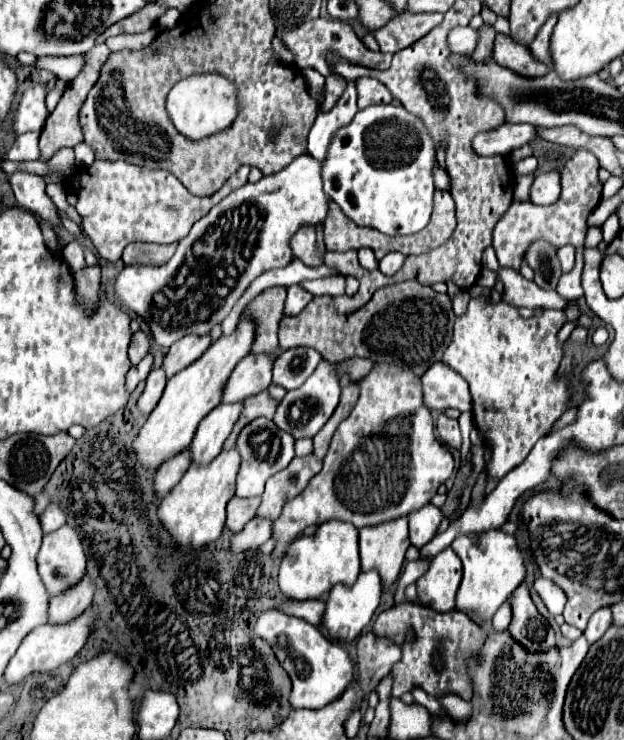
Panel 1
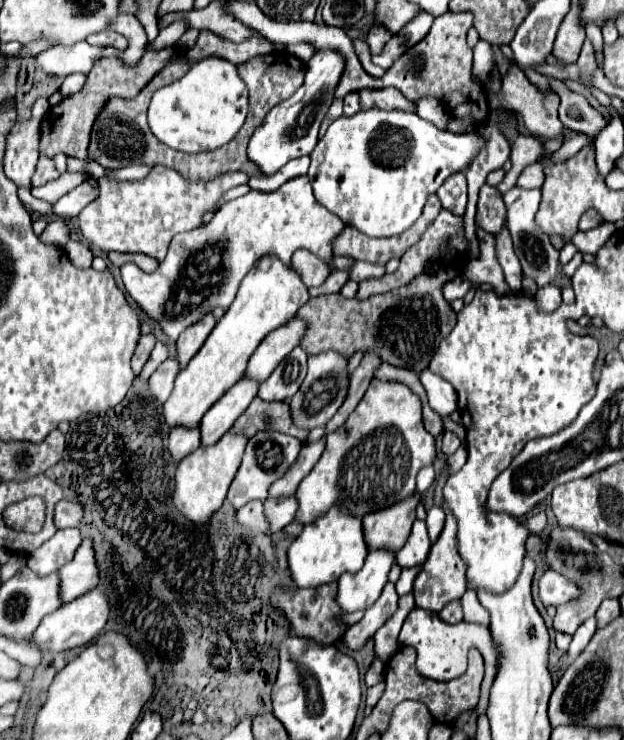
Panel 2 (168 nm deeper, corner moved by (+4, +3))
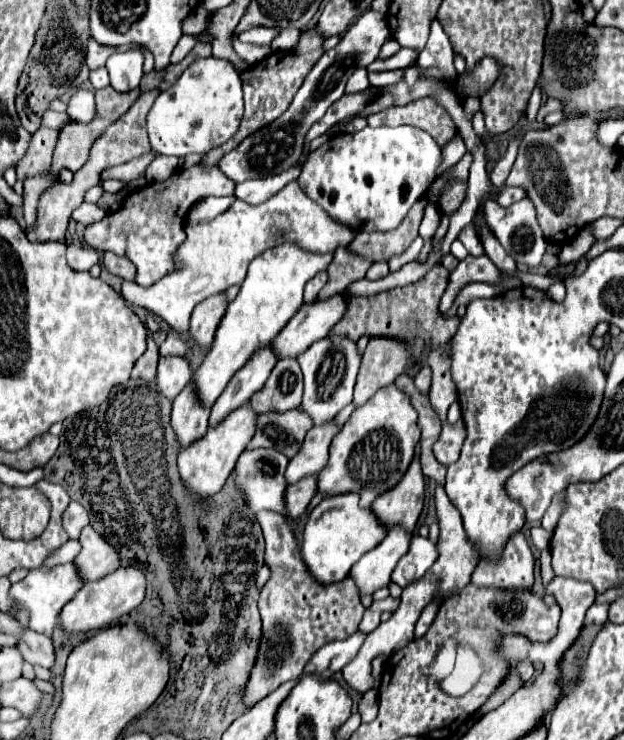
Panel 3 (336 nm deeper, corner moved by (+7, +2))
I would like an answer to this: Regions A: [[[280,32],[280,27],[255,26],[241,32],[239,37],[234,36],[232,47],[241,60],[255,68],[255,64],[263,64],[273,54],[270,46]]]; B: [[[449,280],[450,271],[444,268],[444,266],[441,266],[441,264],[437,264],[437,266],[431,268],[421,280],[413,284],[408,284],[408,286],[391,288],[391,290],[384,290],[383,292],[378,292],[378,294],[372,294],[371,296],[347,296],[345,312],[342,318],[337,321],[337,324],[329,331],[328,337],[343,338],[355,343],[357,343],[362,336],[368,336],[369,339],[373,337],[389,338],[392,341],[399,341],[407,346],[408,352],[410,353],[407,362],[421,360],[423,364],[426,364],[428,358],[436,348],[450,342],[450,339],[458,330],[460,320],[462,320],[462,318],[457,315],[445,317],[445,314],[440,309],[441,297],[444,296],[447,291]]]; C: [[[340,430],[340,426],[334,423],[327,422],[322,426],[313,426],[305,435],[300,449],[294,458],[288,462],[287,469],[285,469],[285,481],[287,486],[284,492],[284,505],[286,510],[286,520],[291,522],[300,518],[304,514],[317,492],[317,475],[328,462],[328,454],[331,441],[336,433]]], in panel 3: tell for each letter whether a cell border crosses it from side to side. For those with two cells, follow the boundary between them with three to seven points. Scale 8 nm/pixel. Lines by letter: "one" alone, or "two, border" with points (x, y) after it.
A: two, border (239, 37), (244, 42), (269, 46)
B: one
C: two, border (317, 474), (313, 473), (287, 485)

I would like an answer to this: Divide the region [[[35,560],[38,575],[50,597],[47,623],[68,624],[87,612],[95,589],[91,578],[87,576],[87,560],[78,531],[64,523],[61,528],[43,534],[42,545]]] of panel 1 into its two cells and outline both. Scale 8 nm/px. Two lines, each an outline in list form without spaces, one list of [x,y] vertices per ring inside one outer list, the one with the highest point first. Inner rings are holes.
[[[64,523],[61,528],[43,534],[42,545],[36,555],[37,571],[49,597],[67,592],[87,576],[87,560],[78,531]]]
[[[85,576],[81,582],[49,599],[48,620],[51,625],[68,624],[77,620],[91,606],[95,592],[91,578]]]

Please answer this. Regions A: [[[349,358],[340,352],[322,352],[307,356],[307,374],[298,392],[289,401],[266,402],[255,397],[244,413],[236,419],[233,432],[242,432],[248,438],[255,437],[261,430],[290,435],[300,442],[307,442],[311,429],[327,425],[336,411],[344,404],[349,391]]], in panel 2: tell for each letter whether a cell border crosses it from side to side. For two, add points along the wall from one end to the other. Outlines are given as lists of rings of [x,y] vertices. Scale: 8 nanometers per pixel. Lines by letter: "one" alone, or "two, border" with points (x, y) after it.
A: two, border (288, 401), (292, 421), (298, 427), (309, 430)

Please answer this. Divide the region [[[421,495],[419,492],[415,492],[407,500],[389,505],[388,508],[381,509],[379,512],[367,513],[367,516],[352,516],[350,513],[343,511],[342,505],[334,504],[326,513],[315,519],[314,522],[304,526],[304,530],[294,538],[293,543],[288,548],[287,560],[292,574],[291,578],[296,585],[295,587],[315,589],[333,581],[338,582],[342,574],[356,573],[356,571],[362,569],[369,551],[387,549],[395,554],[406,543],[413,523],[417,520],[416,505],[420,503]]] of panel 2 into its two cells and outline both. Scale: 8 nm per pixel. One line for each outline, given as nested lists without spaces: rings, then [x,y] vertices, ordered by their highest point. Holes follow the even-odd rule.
[[[415,492],[407,500],[363,516],[364,537],[369,551],[387,549],[395,554],[401,549],[417,520],[416,505],[420,503],[421,495]]]
[[[334,504],[314,522],[304,526],[304,530],[294,538],[287,551],[295,587],[315,589],[333,581],[338,582],[344,573],[356,573],[362,569],[369,553],[362,521],[363,516],[352,516],[343,511],[342,505]]]

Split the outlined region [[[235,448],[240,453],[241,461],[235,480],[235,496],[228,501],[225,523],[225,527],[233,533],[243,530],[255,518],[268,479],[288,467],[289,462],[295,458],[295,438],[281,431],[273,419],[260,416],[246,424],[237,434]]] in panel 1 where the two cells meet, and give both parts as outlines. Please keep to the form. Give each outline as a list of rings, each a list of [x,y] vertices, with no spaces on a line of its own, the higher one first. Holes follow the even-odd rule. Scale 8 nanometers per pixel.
[[[260,416],[246,424],[237,434],[236,450],[240,453],[240,467],[235,480],[235,495],[239,498],[261,497],[268,479],[288,467],[295,458],[295,438],[281,431],[273,419]]]
[[[235,495],[230,498],[225,527],[233,533],[243,530],[244,526],[255,518],[260,503],[261,497],[239,498]]]

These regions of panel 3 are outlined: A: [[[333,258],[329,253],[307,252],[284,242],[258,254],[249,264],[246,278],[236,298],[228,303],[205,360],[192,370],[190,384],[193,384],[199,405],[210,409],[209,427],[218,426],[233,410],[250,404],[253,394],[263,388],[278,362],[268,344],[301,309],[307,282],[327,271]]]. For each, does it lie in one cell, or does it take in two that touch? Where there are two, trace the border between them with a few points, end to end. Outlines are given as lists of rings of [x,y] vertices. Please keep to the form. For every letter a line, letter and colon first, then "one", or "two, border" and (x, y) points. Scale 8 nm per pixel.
A: two, border (267, 346), (261, 347), (230, 378), (210, 408)

